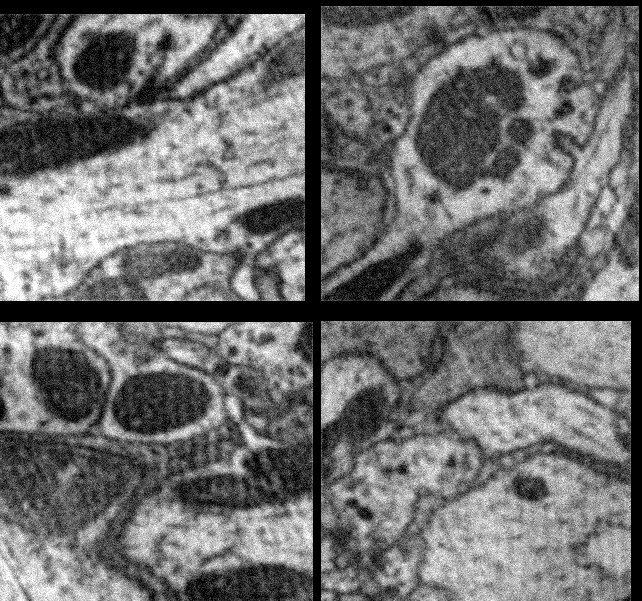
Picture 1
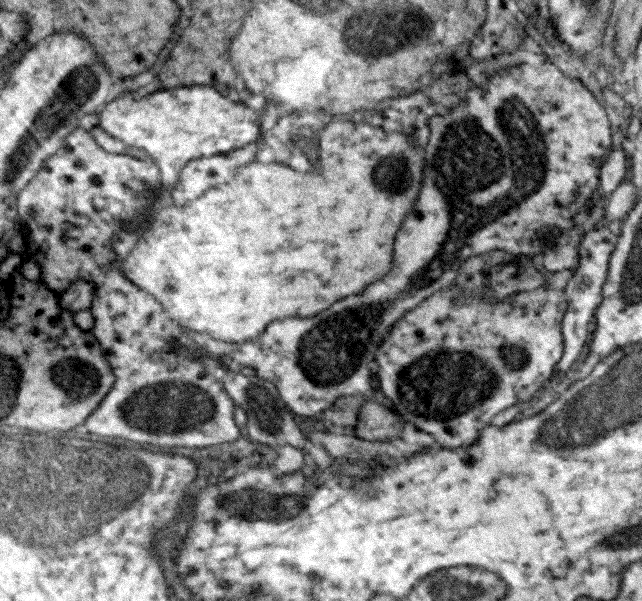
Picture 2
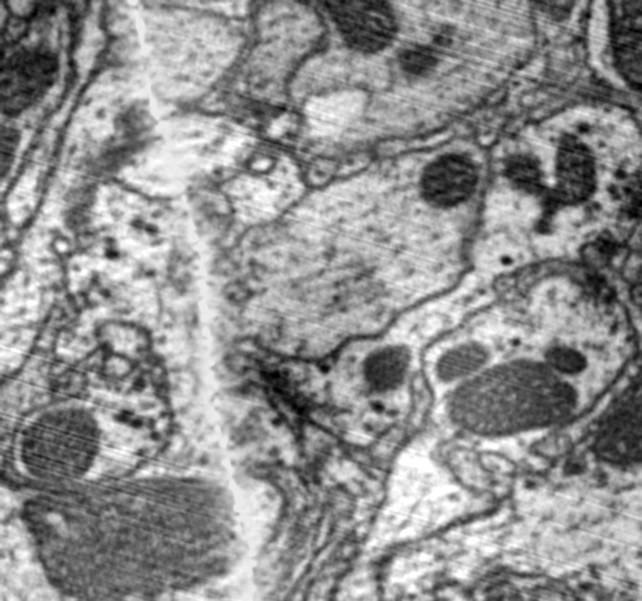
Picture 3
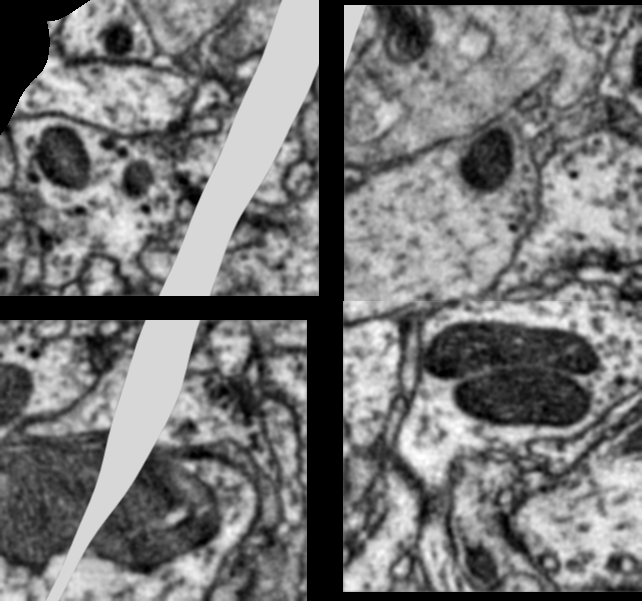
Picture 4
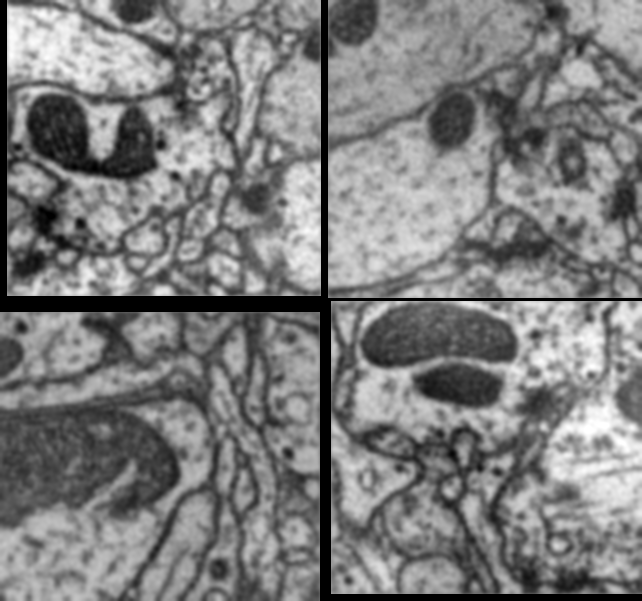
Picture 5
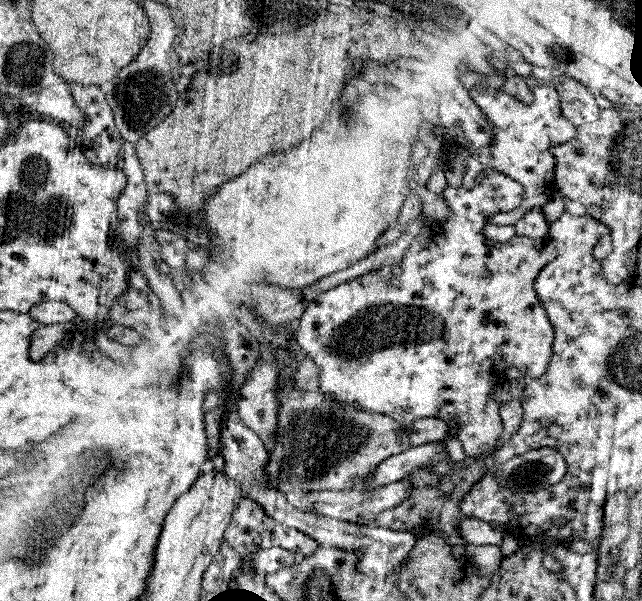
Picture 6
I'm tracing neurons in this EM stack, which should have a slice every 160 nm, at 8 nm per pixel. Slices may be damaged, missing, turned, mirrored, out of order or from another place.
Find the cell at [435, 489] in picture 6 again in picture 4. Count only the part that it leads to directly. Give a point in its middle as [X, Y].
[484, 551]

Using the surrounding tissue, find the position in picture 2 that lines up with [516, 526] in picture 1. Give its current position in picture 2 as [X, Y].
[208, 236]

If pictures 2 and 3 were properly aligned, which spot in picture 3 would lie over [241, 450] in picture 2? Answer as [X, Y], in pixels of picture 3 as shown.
[304, 477]

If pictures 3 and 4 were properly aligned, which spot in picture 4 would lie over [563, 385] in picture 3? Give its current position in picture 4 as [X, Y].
[581, 386]

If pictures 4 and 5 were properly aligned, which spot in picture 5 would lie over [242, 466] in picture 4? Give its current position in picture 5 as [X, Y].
[195, 425]

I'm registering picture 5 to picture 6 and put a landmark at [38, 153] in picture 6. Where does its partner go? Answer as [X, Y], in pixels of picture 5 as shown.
[147, 86]

